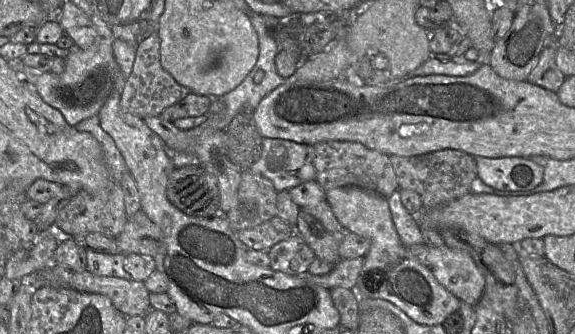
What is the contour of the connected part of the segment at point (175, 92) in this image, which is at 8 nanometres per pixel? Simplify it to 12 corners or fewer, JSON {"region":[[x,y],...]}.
{"region":[[156,31],[139,38],[121,109],[160,116],[190,92],[160,62]]}

